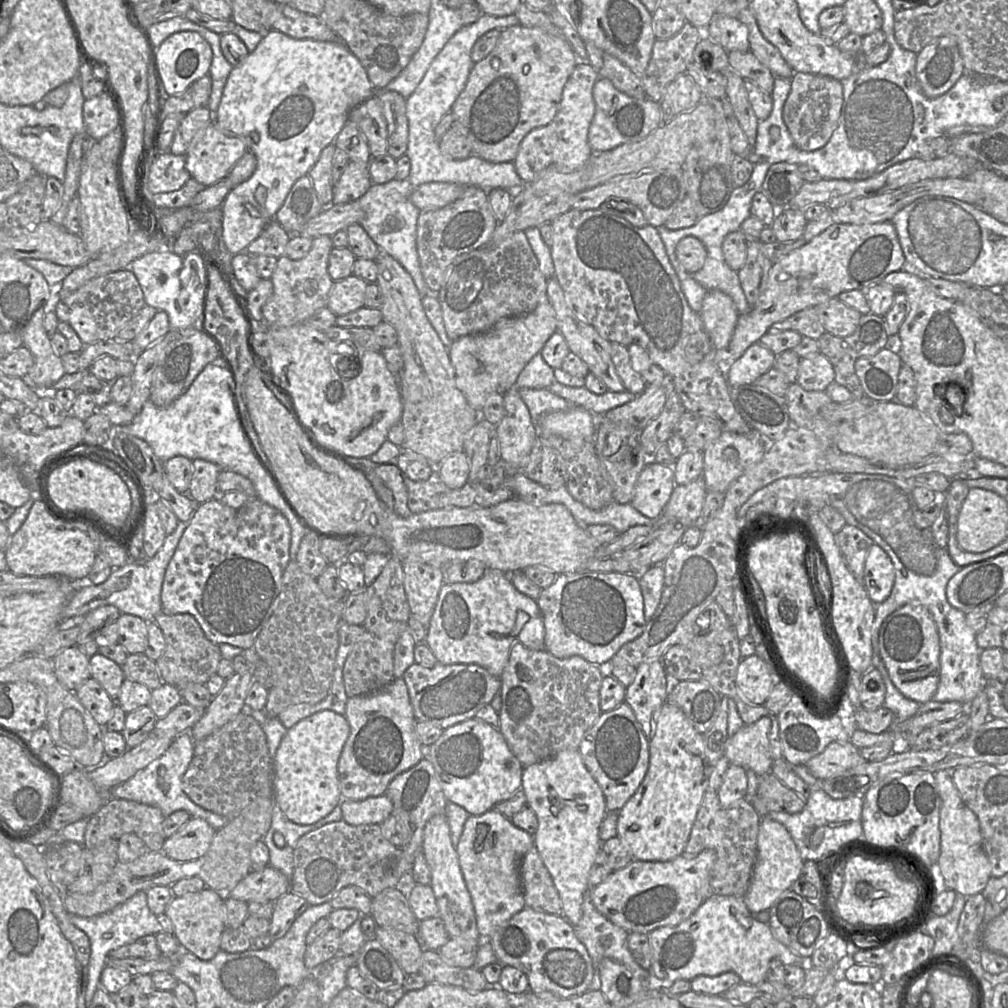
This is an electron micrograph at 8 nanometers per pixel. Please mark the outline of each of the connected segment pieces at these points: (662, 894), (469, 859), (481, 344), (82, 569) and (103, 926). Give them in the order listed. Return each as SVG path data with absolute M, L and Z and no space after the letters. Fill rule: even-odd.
M712 849L703 850L693 859L682 855L669 861L633 860L624 868L612 872L595 887L591 887L595 908L612 923L628 933L649 934L664 926L677 926L688 919L703 903L701 888L716 861Z
M495 808L480 815L470 815L457 844L460 868L474 906L477 929L482 940L489 940L494 931L515 914L526 908L519 874L523 856L534 847L533 835L515 826Z
M547 300L530 313L500 320L487 332L452 340L448 352L455 370L456 384L470 407L480 411L492 393L505 394L513 388L521 371L541 352L556 331L555 310Z
M36 500L4 551L7 570L19 576L58 576L72 582L84 582L98 554L101 539L92 528L82 523L57 520L45 502Z
M139 891L125 903L112 911L93 916L81 917L70 914L70 922L84 931L90 939L91 955L88 966L88 982L85 993L85 1003L89 1005L100 987L100 978L103 969L108 965L110 951L121 946L131 944L146 935L156 935L162 932L157 916L150 910L147 903L146 891Z

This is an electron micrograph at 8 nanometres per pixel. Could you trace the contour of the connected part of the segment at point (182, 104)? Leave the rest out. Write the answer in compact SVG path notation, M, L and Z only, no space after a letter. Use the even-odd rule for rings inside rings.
M205 75L194 81L182 94L167 96L161 110L160 120L168 115L183 113L205 107L211 94L211 78Z

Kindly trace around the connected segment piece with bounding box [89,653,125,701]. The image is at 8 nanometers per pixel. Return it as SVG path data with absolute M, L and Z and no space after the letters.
M96 653L89 658L91 678L98 681L109 696L116 701L125 676L121 666Z

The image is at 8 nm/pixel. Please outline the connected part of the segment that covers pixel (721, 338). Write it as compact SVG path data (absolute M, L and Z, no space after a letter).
M710 290L699 314L716 350L726 349L740 316L732 298L719 290Z

